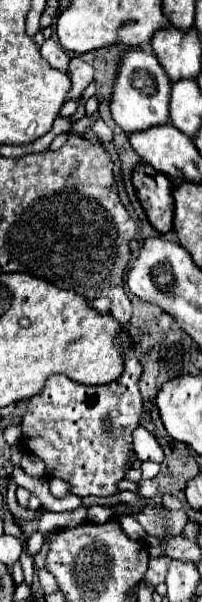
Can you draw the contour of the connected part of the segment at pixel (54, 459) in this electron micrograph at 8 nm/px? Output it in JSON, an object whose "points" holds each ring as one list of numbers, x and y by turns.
{"points":[[129,349,125,353,125,371,123,375,107,385,81,385,71,381,65,375,55,375,49,377,43,393,35,395,29,399,27,411,23,413,23,435,21,441,23,445,41,457,47,465,47,477,59,477,71,485,71,493,79,497,87,495,99,495,99,497,109,497,117,493,117,481,125,477,125,473,131,469,131,463,135,459,133,445,131,445,131,433,137,427,143,403,141,403,141,393,137,387,137,381,141,377,141,363,135,355,135,349]]}

